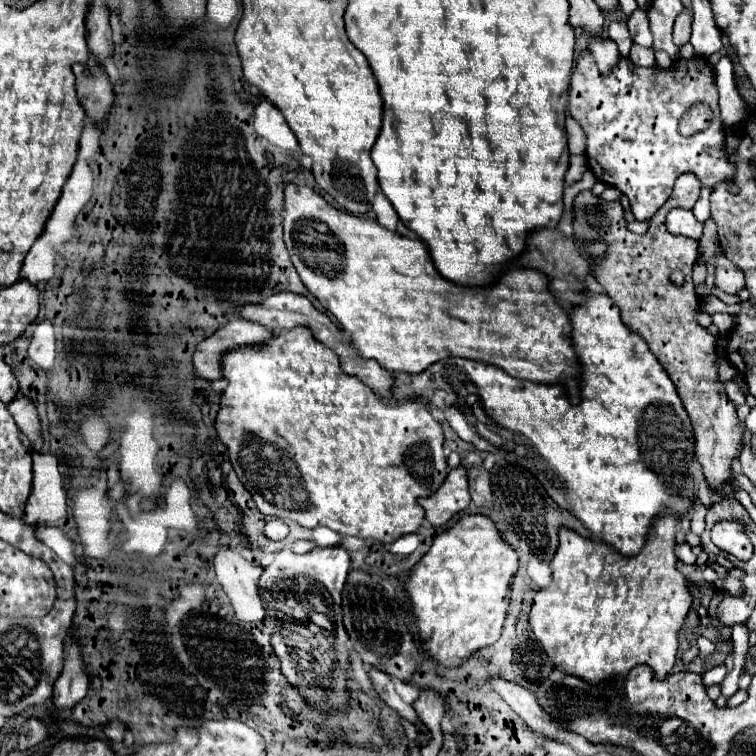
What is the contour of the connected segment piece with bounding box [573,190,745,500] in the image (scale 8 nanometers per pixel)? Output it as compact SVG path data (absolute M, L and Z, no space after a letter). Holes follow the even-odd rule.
M591 190L575 196L575 220L573 232L579 242L607 242L607 254L597 260L595 278L607 290L611 300L621 310L621 320L627 328L637 332L657 356L669 378L675 382L679 398L689 410L697 460L703 466L707 484L715 492L717 500L723 500L723 486L731 482L731 462L739 458L743 448L743 424L737 418L737 408L727 398L717 374L717 336L699 326L695 312L701 306L701 298L695 296L691 270L697 260L699 244L685 236L675 236L665 230L665 216L653 218L653 234L633 234L627 230L621 202L605 202ZM673 270L685 274L685 284L675 286L669 280ZM713 454L715 456L709 456Z

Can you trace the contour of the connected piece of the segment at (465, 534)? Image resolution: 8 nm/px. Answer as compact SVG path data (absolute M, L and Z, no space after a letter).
M463 516L453 528L445 530L433 540L429 552L411 568L405 590L409 596L411 616L417 626L417 638L423 650L439 666L457 668L477 650L499 640L509 608L509 586L517 572L517 564L517 552L501 538L493 520L487 516Z

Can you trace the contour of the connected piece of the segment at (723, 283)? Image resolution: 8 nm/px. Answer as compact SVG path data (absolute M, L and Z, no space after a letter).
M723 254L713 258L713 264L717 266L715 270L715 284L727 294L739 294L745 288L745 276L741 268L737 268L731 260L727 260Z

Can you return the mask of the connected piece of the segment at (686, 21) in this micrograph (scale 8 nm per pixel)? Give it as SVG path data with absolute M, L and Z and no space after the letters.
M685 8L677 16L675 26L673 26L673 42L677 44L677 48L681 48L683 44L689 42L689 38L691 38L691 22L693 22L693 10Z

